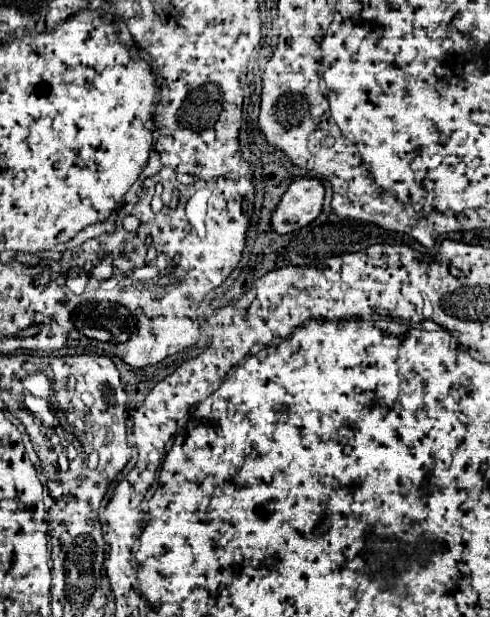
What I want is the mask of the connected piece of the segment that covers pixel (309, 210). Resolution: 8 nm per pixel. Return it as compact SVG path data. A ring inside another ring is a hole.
M299 178L283 194L277 210L273 212L271 226L277 234L295 232L313 222L323 208L325 186L317 178Z

